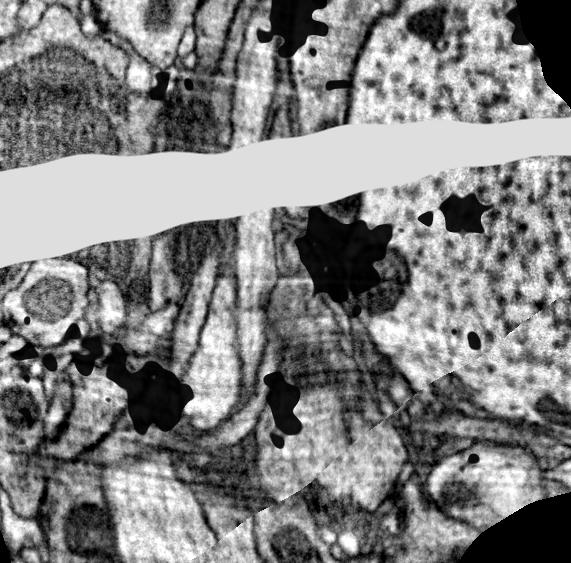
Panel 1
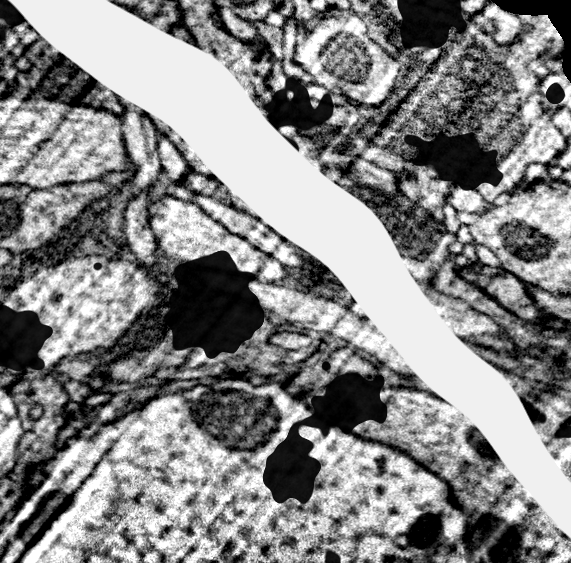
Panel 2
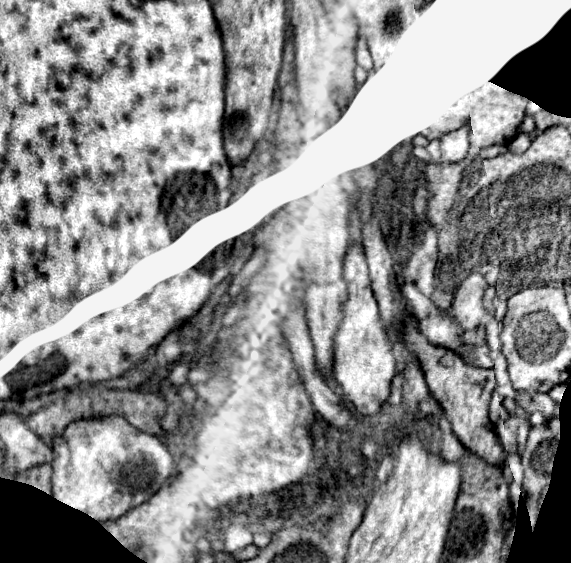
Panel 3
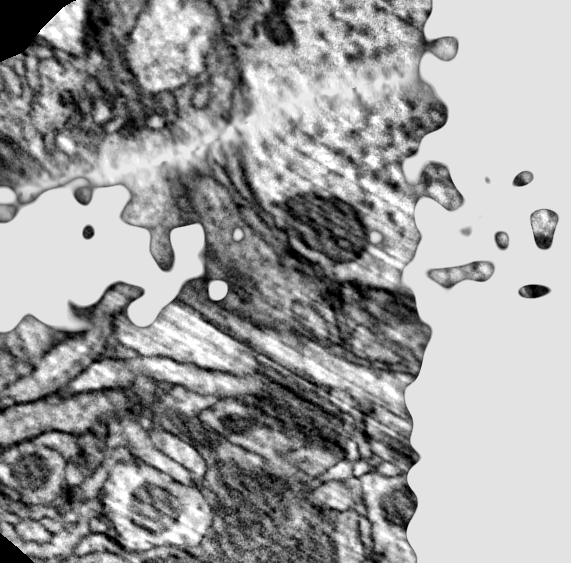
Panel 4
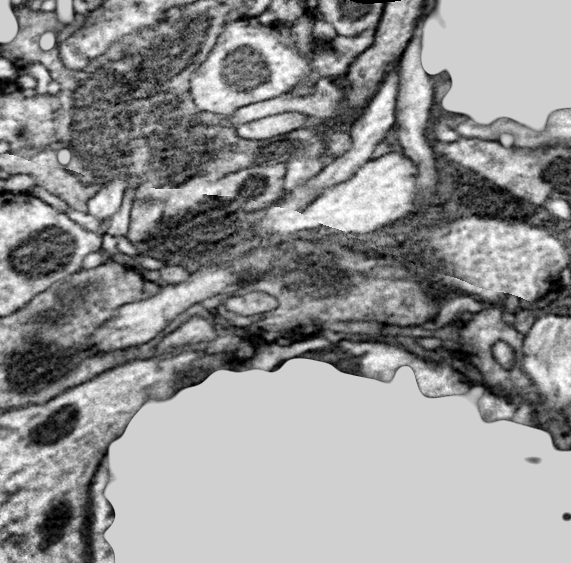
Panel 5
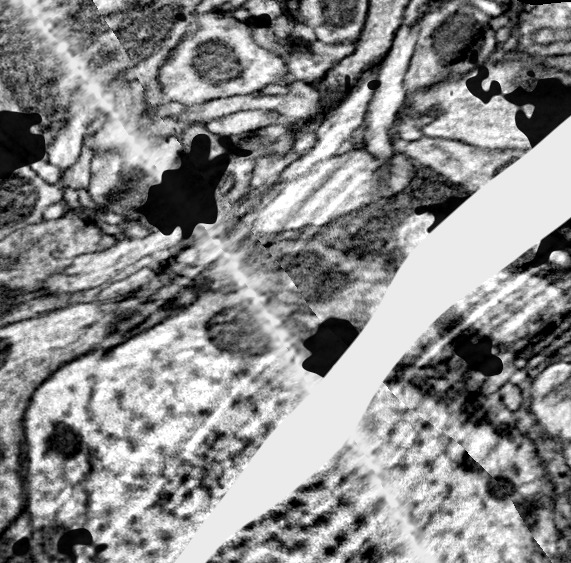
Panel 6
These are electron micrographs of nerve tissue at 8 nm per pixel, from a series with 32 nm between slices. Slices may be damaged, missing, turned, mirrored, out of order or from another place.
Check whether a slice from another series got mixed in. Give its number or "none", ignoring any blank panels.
none

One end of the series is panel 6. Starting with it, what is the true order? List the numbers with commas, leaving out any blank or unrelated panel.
6, 5, 4, 2, 1, 3

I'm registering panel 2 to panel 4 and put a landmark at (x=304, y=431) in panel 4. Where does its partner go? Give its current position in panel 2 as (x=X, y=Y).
(x=401, y=216)

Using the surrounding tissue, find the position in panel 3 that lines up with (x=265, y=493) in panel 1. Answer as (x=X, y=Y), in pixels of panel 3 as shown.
(x=300, y=478)

